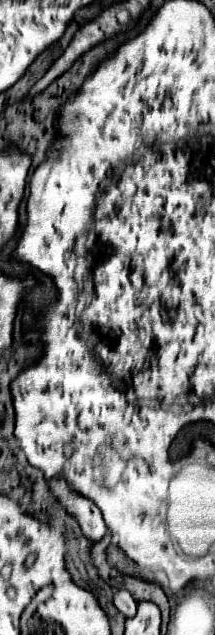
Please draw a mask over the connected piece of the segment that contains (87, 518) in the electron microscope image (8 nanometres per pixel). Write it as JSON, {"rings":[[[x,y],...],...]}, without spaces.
{"rings":[[[51,479],[48,484],[57,503],[79,523],[83,535],[91,541],[99,541],[105,535],[107,527],[103,523],[101,511],[93,505],[93,501],[71,491],[63,479]]]}

